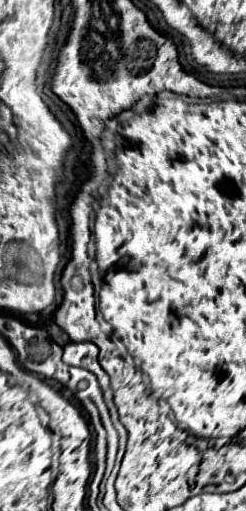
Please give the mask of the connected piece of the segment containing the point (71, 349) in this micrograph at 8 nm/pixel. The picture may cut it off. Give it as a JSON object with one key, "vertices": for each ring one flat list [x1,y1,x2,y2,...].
{"vertices":[[79,342,79,344,67,344,63,348,63,362,67,362,69,366,79,366,79,368,85,368,89,372,93,372,97,376,97,382,103,390,103,398,105,398,105,404,109,408,109,414,111,414,111,422,115,426,115,430,119,432,119,454,123,456,125,452,125,442,127,442,127,430,123,428,123,424,119,422,119,416,117,416,117,408,113,404,113,392,111,392,111,386,109,386,109,376,103,372,103,368,99,366,97,362,97,354,99,354,99,348,91,342]]}

